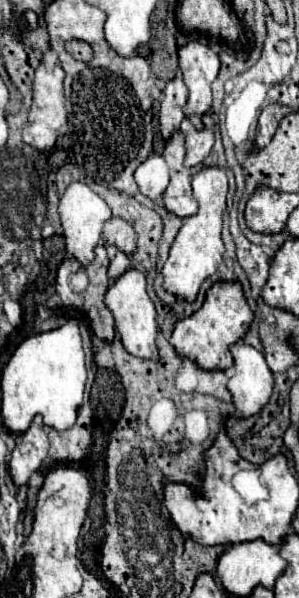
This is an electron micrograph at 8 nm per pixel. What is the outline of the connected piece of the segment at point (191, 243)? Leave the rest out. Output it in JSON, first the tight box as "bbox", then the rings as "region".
{"bbox":[162,167,228,303],"region":[[[204,167],[200,173],[194,175],[192,191],[194,191],[194,199],[198,201],[200,209],[196,215],[188,217],[182,223],[182,227],[170,247],[170,257],[162,267],[164,289],[188,303],[192,303],[196,299],[202,281],[216,273],[216,269],[222,261],[222,255],[224,255],[224,243],[220,239],[220,231],[222,231],[222,217],[226,211],[228,177],[218,167]]]}

